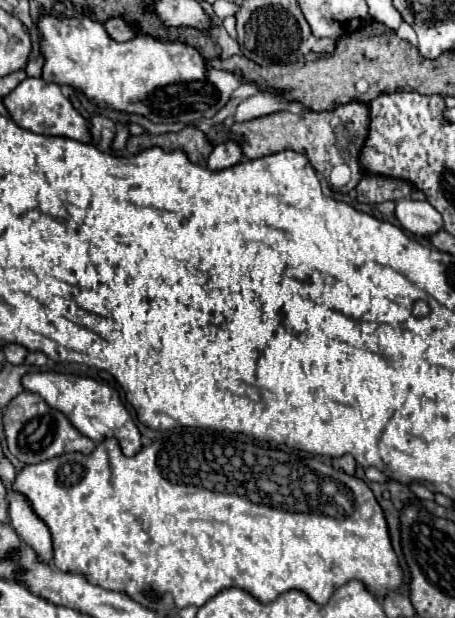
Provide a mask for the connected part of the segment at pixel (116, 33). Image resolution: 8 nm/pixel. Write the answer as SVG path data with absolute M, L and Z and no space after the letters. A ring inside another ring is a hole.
M110 18L104 22L104 28L108 32L108 36L116 42L126 42L126 40L132 40L136 34L134 34L134 28L122 20L122 18Z

